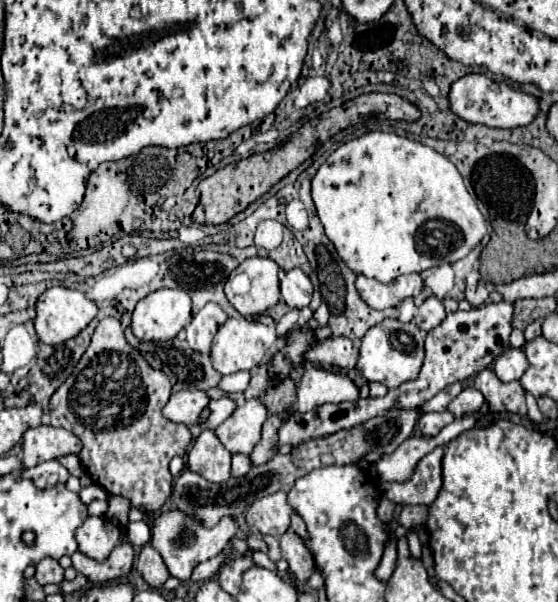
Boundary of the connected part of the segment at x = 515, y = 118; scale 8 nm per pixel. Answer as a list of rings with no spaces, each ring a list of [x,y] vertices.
[[[470,73],[458,79],[450,87],[450,107],[458,117],[462,117],[468,123],[482,123],[488,127],[502,127],[502,129],[530,125],[534,117],[540,113],[538,99],[532,93],[514,89],[506,81],[492,81],[484,73]]]

